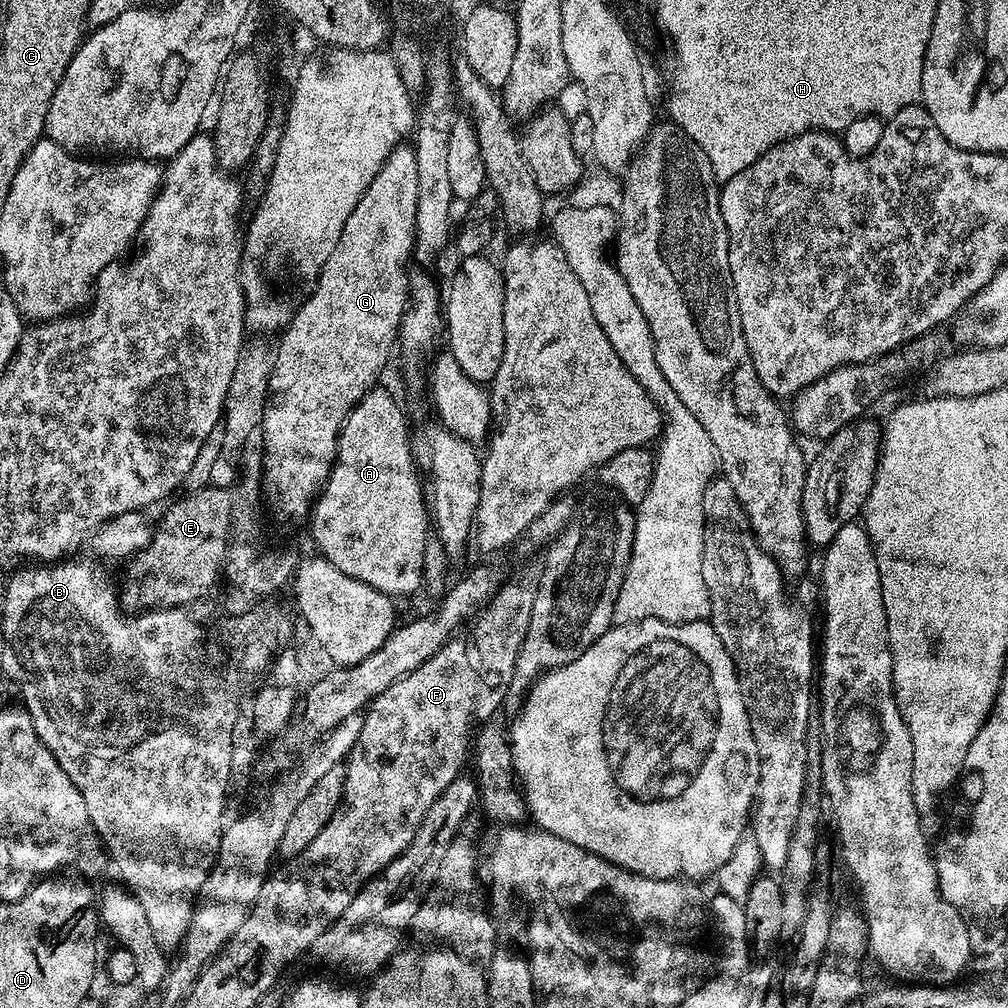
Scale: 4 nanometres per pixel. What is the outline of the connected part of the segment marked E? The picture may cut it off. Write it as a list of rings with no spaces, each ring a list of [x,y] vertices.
[[[207,486],[185,495],[177,504],[167,505],[164,525],[153,531],[151,542],[127,565],[128,581],[124,588],[122,584],[122,596],[136,607],[133,609],[188,606],[184,604],[202,599],[215,586],[216,579],[221,579],[233,535],[233,493],[227,488]]]

